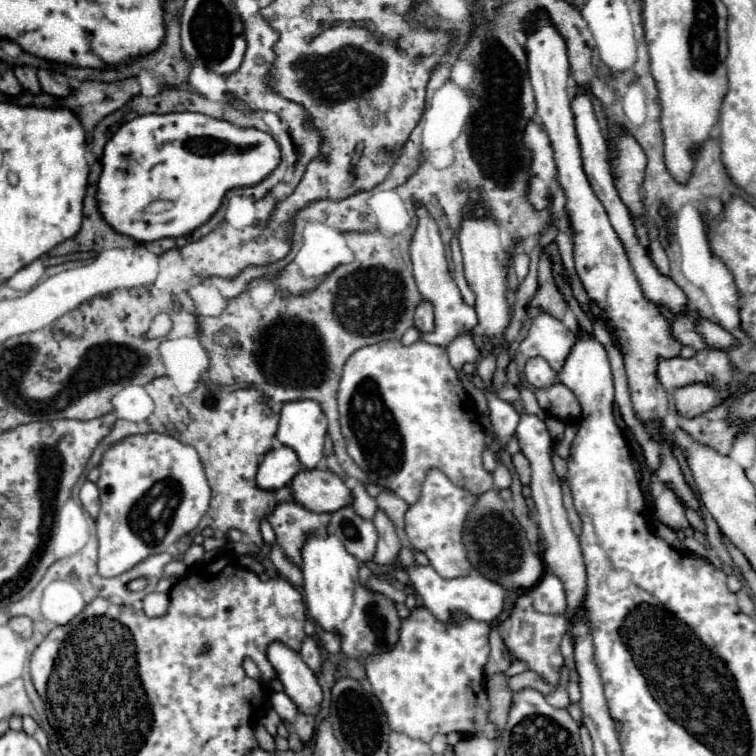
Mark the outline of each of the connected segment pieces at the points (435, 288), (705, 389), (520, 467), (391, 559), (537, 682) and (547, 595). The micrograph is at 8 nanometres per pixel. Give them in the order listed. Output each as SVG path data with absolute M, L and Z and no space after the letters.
M418 207L416 213L418 213L418 227L416 227L416 233L414 233L412 245L410 245L414 279L416 279L416 285L418 285L422 299L432 303L432 307L434 307L434 331L422 335L422 339L428 343L440 345L440 347L448 347L450 341L454 341L458 335L472 333L478 319L476 319L474 307L464 303L460 289L456 287L456 283L450 275L448 261L444 255L444 245L442 245L442 239L440 239L440 233L438 233L434 219L428 215L428 211L424 207Z
M692 383L674 391L674 407L682 417L696 417L712 409L724 399L722 393L714 391L710 385Z
M518 453L518 455L512 457L512 461L514 461L514 467L516 467L518 475L520 475L520 481L522 481L524 485L528 485L528 483L530 483L530 465L528 465L526 457L524 457L522 453Z
M376 511L376 517L372 519L376 529L378 529L378 547L376 547L376 555L374 555L374 563L376 565L394 565L398 563L398 555L400 555L400 539L394 533L394 525L392 521L386 517L384 511Z
M524 671L524 673L518 673L514 677L510 677L510 689L512 691L522 691L522 689L536 689L540 693L550 693L554 687L544 683L534 671Z
M544 573L542 579L530 589L534 607L540 613L566 613L566 591L556 575Z

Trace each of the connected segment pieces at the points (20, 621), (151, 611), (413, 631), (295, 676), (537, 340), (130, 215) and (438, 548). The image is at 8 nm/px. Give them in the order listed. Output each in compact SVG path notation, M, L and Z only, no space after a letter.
M12 617L8 621L8 625L10 625L10 629L14 629L24 639L28 639L32 635L32 619L28 619L28 617Z
M158 591L146 595L144 601L142 601L144 613L146 613L148 617L160 617L160 615L164 615L166 609L168 609L168 603L170 603L170 601L168 601L168 595L158 593Z
M424 607L414 609L410 619L402 621L398 645L384 655L374 655L364 661L368 681L372 685L374 695L380 699L382 709L386 711L392 731L422 741L430 741L436 733L448 735L452 731L460 731L472 737L476 735L496 737L494 725L488 723L488 695L484 689L484 663L490 653L488 647L490 625L472 621L462 613L456 619L458 625L444 625L428 609Z
M276 641L268 647L268 659L276 669L286 695L292 699L298 711L306 715L318 715L324 695L316 681L316 675L300 659L300 655Z
M540 313L530 329L524 341L520 343L516 351L516 365L518 371L524 371L524 365L530 357L544 357L552 369L560 371L566 355L570 353L570 347L574 347L574 335L570 329L566 329L556 317L548 313Z
M152 113L124 123L112 135L104 147L102 165L96 199L106 223L136 241L156 241L190 235L220 209L222 199L230 189L254 187L266 179L280 165L280 147L266 131L238 127L230 121L202 113Z
M430 469L422 485L418 503L414 503L406 513L406 535L410 543L418 551L422 551L430 559L432 567L446 579L466 577L472 571L462 545L462 523L466 521L466 515L472 509L474 501L476 495L456 487L442 471Z

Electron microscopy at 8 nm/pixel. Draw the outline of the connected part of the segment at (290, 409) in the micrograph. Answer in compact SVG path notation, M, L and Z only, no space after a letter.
M316 401L286 403L280 413L276 439L296 451L304 469L316 469L324 459L326 417Z

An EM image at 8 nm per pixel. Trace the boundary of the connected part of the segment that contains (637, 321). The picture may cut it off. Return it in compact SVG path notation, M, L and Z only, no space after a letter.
M538 11L534 21L534 31L528 35L526 43L528 51L528 75L536 95L536 117L542 123L546 135L550 137L550 145L554 151L554 163L558 169L556 183L566 195L566 215L570 215L570 223L574 223L574 263L584 289L594 303L602 303L602 315L606 315L606 323L618 339L622 339L622 357L628 375L628 389L636 417L646 423L646 419L666 419L668 415L668 393L658 383L656 367L658 359L676 357L682 345L672 337L670 323L658 313L658 309L646 301L642 289L636 281L632 265L628 263L626 251L612 229L608 215L594 195L580 157L580 145L574 129L574 113L572 113L572 97L574 85L570 85L570 71L568 71L568 55L566 43L554 25L548 21L544 11Z

